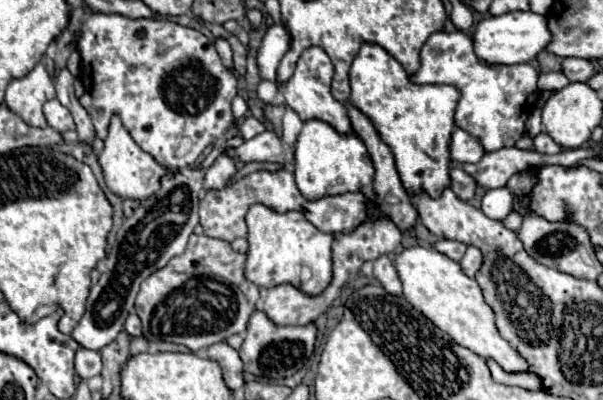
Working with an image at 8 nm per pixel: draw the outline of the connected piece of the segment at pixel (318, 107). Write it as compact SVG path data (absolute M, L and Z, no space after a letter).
M310 47L310 51L306 51L306 59L298 61L294 75L286 83L278 83L278 91L284 97L284 103L290 109L294 109L302 121L322 119L322 121L330 123L336 131L350 133L352 127L350 127L350 119L346 115L346 107L342 103L338 103L330 93L332 75L334 75L334 69L332 69L328 55L320 47Z

